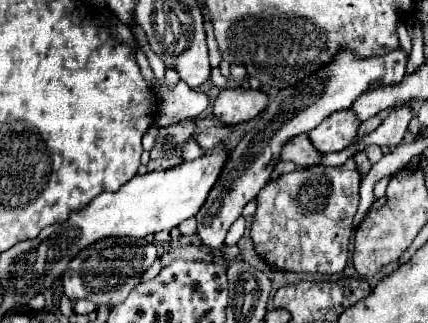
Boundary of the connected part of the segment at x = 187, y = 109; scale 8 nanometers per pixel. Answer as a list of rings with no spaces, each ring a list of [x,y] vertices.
[[[135,24],[137,30],[137,36],[141,38],[141,50],[147,54],[149,62],[151,62],[151,68],[155,72],[155,78],[159,82],[159,98],[161,98],[161,104],[157,108],[157,114],[155,114],[155,126],[163,128],[163,126],[171,126],[179,120],[187,120],[187,118],[197,118],[207,106],[209,106],[209,98],[205,94],[199,94],[195,90],[191,90],[185,82],[177,82],[173,88],[169,88],[165,84],[165,64],[163,60],[151,52],[149,48],[149,42],[147,42],[147,36],[145,32],[141,30],[141,26]]]

